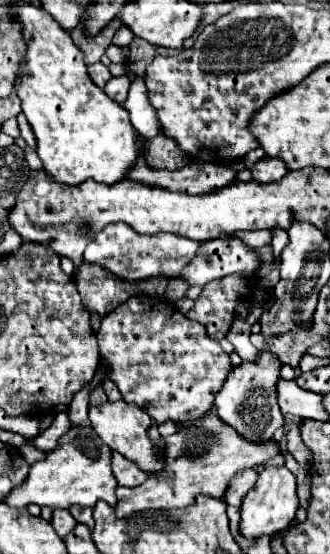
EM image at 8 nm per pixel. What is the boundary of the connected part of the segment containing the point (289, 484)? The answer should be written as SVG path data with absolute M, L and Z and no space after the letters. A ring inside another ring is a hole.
M266 466L262 468L262 480L256 482L256 486L246 494L240 512L242 512L242 520L240 520L240 532L242 536L248 538L256 538L262 534L274 534L280 530L286 530L290 526L290 522L294 520L298 510L298 496L296 496L296 476L286 468L274 468L274 466Z

